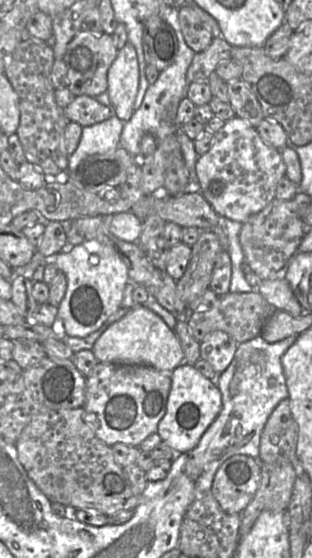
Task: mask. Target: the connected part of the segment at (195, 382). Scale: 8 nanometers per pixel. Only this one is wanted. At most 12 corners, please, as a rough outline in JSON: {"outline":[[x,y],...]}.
{"outline":[[183,362],[171,372],[156,433],[176,456],[222,409],[214,382]]}

